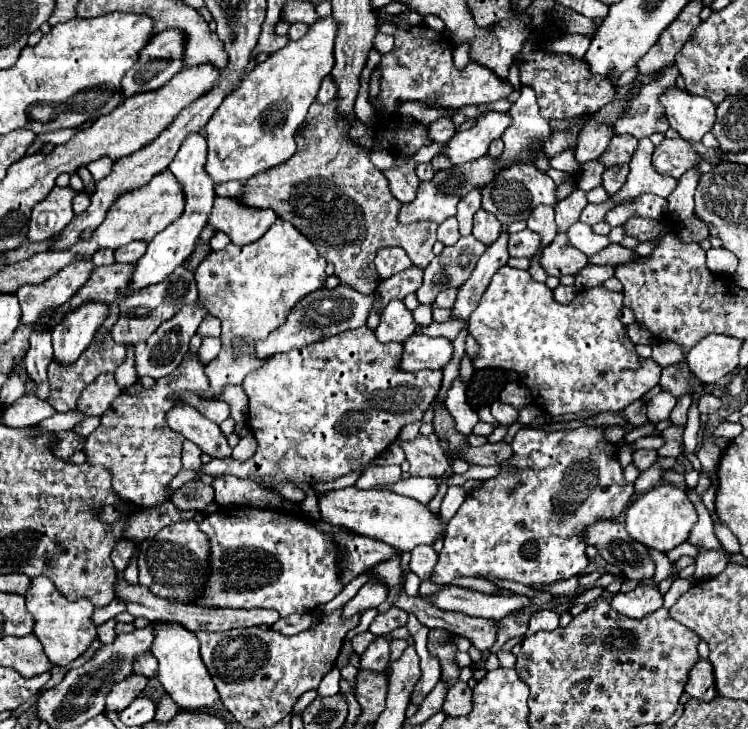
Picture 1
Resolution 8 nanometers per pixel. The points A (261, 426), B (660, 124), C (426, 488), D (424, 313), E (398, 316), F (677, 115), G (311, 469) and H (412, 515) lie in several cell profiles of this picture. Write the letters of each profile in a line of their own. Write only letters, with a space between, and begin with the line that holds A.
A G
B
C
D
E
F
H

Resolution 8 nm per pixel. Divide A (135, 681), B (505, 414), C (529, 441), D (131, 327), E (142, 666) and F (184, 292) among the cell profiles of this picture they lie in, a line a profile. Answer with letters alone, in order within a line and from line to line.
A
B
C
D F
E

